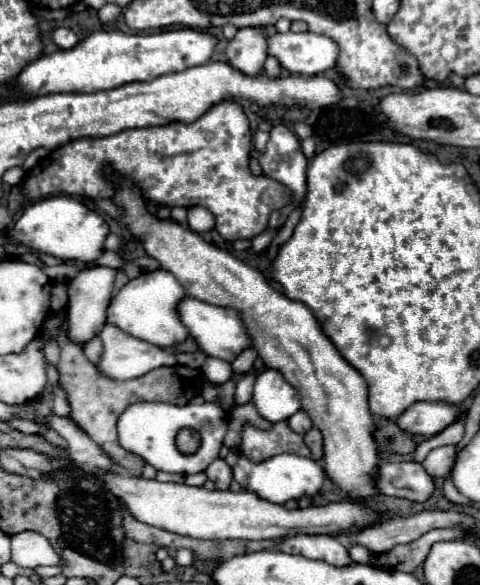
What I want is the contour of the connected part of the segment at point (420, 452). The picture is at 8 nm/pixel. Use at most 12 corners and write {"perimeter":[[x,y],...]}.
{"perimeter":[[456,420],[440,434],[426,438],[414,454],[422,462],[440,446],[454,446],[464,436],[464,420]]}

